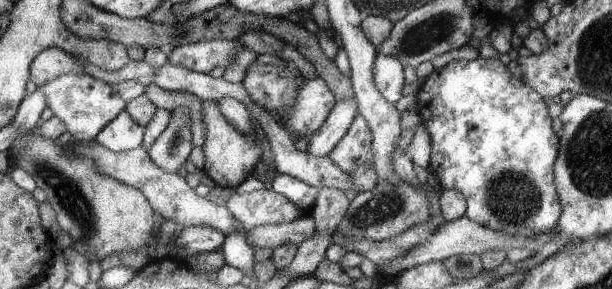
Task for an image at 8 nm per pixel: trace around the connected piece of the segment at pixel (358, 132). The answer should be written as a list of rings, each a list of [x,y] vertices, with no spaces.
[[[357,115],[347,134],[337,142],[329,153],[329,160],[343,172],[351,174],[357,166],[366,164],[372,154],[372,132],[369,124],[361,115]]]

